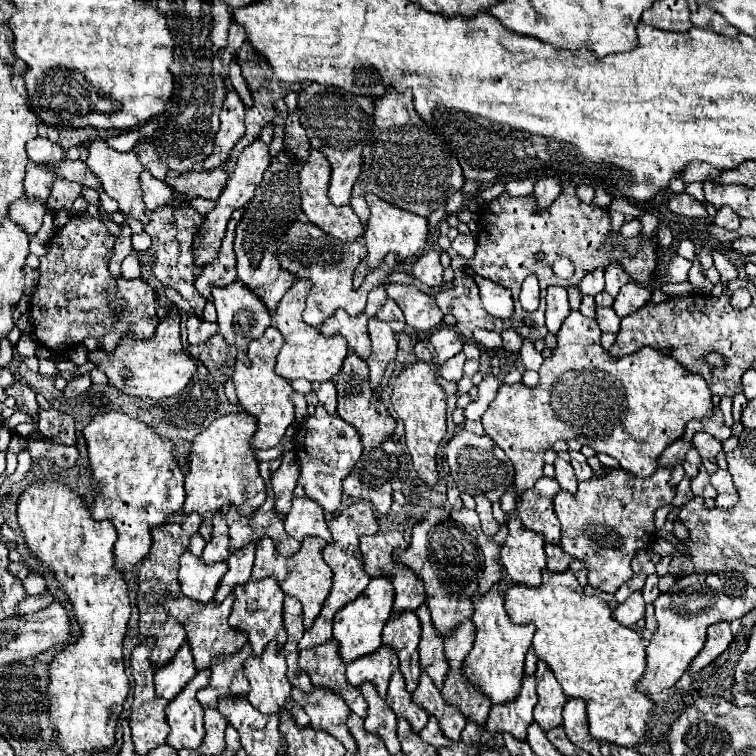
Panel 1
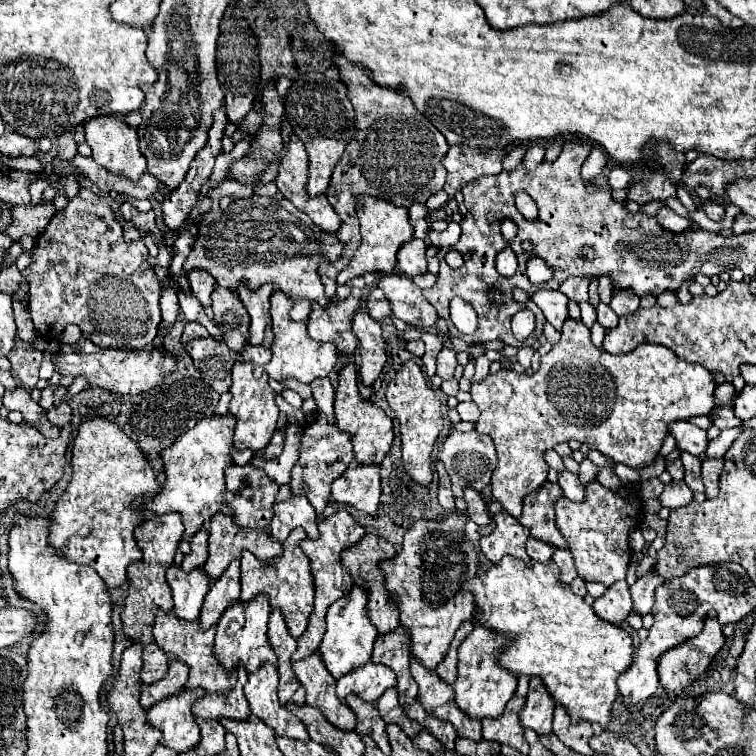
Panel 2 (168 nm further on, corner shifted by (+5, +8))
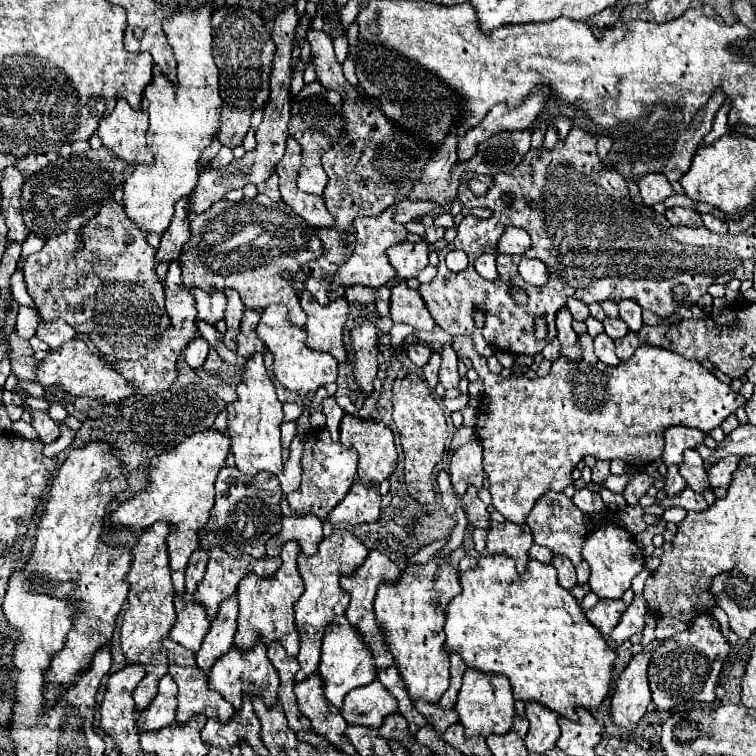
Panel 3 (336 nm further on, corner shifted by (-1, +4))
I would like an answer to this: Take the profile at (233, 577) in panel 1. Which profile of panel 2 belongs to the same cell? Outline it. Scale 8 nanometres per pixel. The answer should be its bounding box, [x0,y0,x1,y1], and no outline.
[199,561,241,631]

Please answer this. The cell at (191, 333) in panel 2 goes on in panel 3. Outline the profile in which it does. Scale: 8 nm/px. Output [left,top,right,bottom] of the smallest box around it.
[183,337,209,367]

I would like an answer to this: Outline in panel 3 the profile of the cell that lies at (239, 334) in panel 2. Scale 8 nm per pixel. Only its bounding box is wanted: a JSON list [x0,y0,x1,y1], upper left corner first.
[223,289,245,351]

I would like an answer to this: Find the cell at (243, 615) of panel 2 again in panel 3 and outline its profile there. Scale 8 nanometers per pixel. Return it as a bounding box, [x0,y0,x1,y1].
[209,637,279,709]

